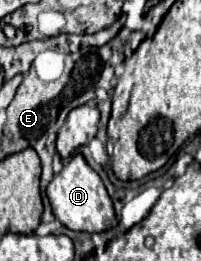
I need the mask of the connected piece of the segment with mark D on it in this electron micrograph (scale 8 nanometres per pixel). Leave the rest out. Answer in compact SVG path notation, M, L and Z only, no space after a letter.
M76 153L70 159L70 163L66 163L64 169L54 175L54 179L50 181L50 185L46 189L46 195L52 203L52 211L54 211L56 219L72 231L100 233L100 231L114 229L118 225L114 207L112 207L112 199L106 193L106 187L104 187L100 175L86 163L86 159L80 153Z

